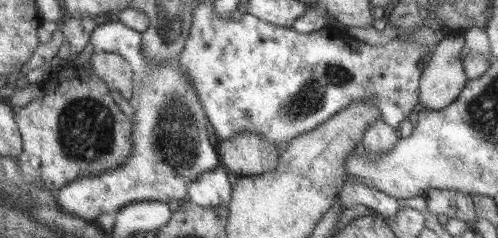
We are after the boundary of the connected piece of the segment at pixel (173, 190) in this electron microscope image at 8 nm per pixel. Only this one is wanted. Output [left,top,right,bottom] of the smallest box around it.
[54,18,220,220]

